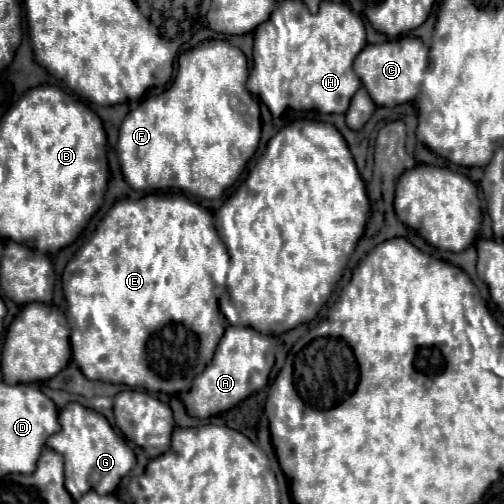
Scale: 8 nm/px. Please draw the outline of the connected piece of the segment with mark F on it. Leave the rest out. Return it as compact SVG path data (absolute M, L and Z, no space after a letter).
M206 40L182 52L174 82L162 94L146 98L120 126L116 152L126 182L144 192L178 188L198 198L220 198L238 180L260 142L260 108L246 90L246 80L248 60L244 52L224 40Z

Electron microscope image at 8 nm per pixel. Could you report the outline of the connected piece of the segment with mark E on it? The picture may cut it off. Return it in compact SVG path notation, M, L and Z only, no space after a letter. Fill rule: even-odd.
M146 194L140 200L118 200L108 210L106 220L100 222L100 226L96 228L94 236L78 250L78 254L66 264L66 270L64 270L64 296L80 296L80 300L66 300L68 302L66 316L70 320L70 324L80 324L80 328L70 328L72 330L70 342L72 342L74 362L84 372L84 376L90 378L90 380L123 384L130 386L130 388L146 388L150 392L166 392L166 394L186 392L190 388L192 380L212 360L216 344L220 342L220 336L224 334L228 326L232 326L228 322L226 314L224 314L224 308L228 310L230 304L234 306L232 300L252 300L252 296L230 296L228 294L228 288L226 288L228 272L230 272L230 254L228 254L228 248L226 248L226 244L222 240L222 224L220 224L218 210L212 212L202 208L200 204L192 202L186 196L162 198L162 196L156 196L156 194ZM92 296L100 296L100 318L92 318Z

